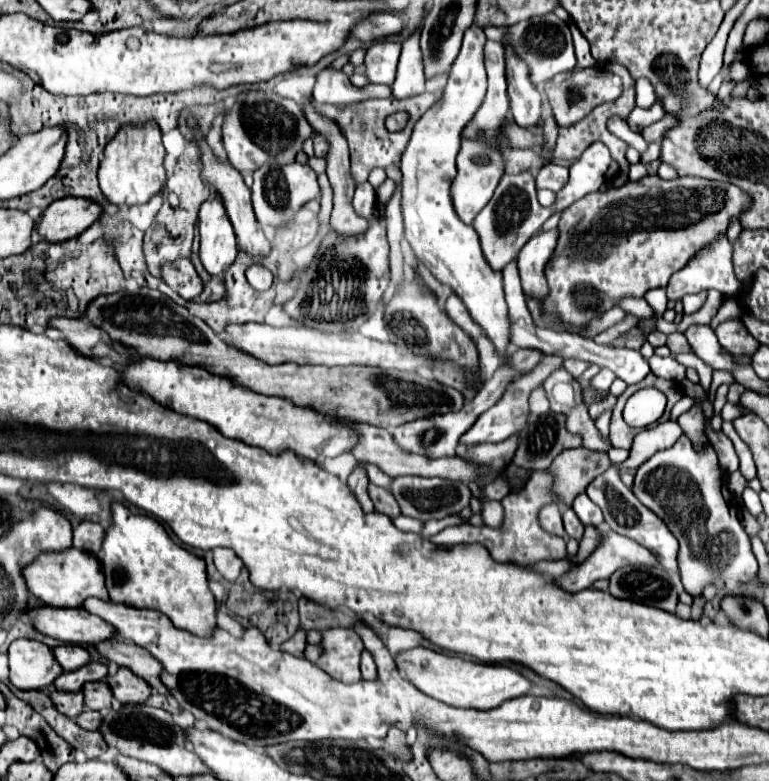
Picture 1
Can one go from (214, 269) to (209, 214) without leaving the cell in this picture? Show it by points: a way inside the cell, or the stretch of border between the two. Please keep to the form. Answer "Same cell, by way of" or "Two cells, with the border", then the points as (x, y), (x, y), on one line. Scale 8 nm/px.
Same cell, by way of (210, 242)

